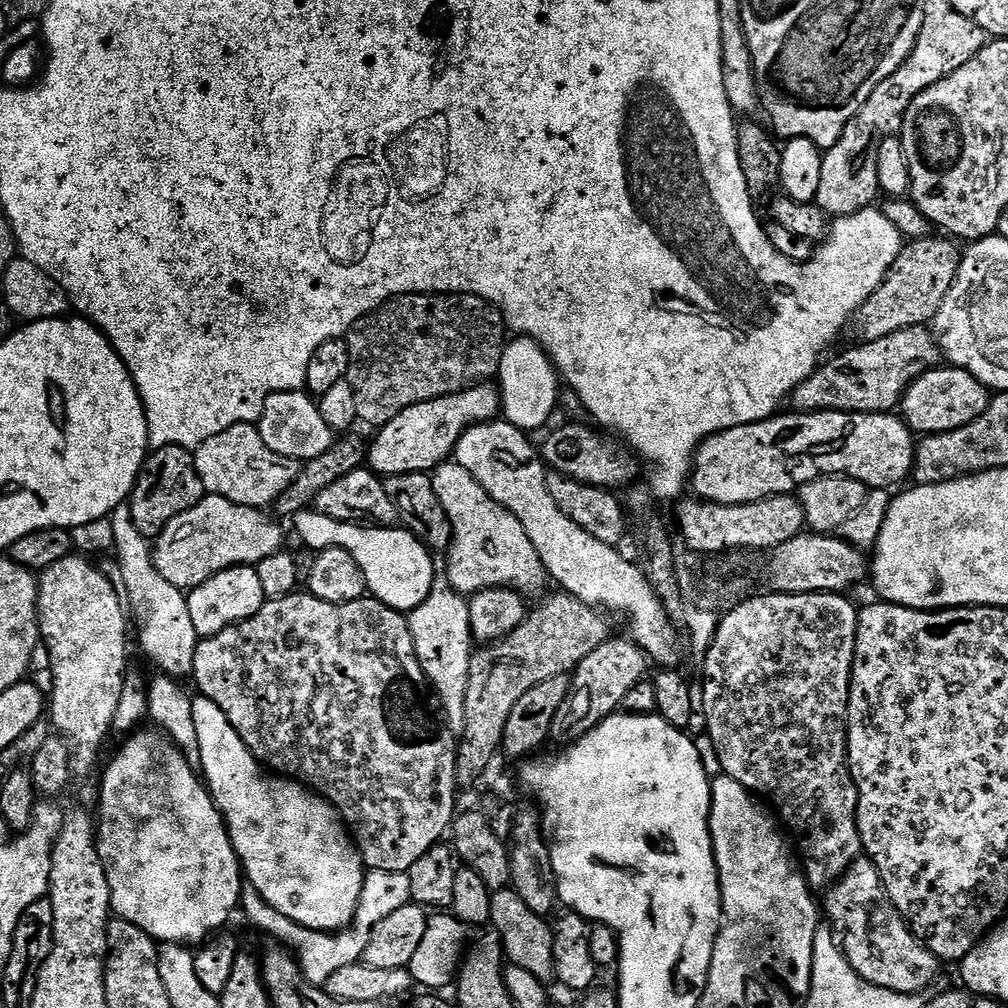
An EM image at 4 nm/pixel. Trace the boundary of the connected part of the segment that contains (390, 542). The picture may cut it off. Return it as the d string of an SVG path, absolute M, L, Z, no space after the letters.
M314 508L304 509L292 518L292 524L299 538L314 552L321 552L330 548L346 549L352 558L357 562L363 572L363 578L367 591L377 600L390 606L396 611L408 613L416 609L426 600L433 588L436 562L433 562L431 551L425 547L412 532L405 528L393 526L381 528L375 525L352 524L346 520L330 518Z

